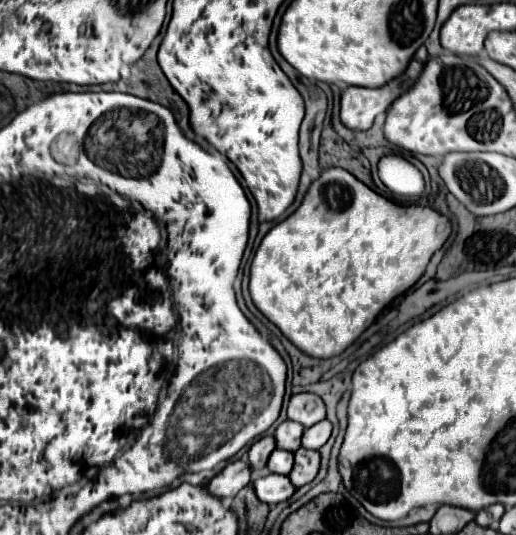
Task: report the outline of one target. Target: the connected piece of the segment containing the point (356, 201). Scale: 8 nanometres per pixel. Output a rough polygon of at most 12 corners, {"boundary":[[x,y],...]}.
{"boundary":[[327,168],[261,240],[251,300],[333,358],[449,236]]}

